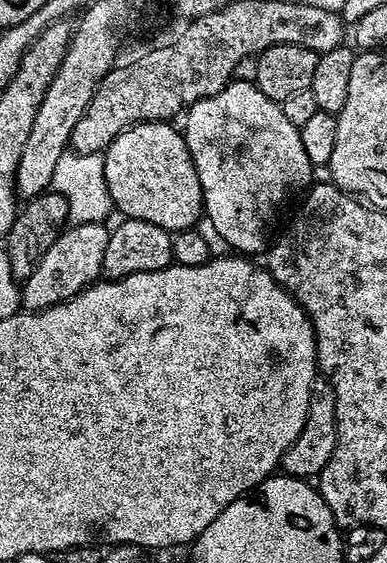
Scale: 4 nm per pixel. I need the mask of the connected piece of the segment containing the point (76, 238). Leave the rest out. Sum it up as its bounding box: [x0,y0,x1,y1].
[21,221,111,311]

